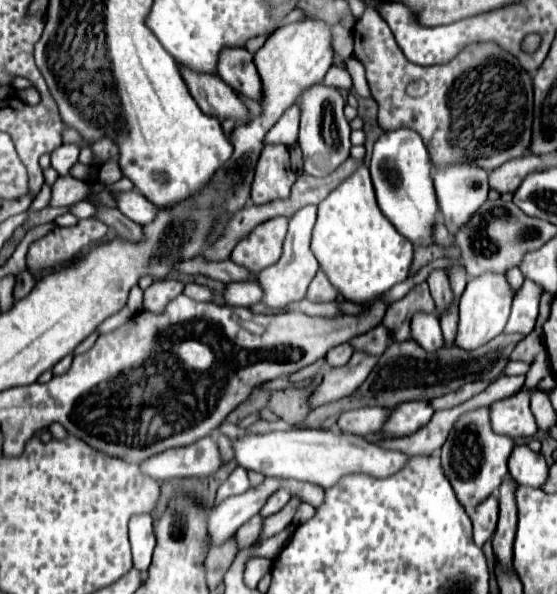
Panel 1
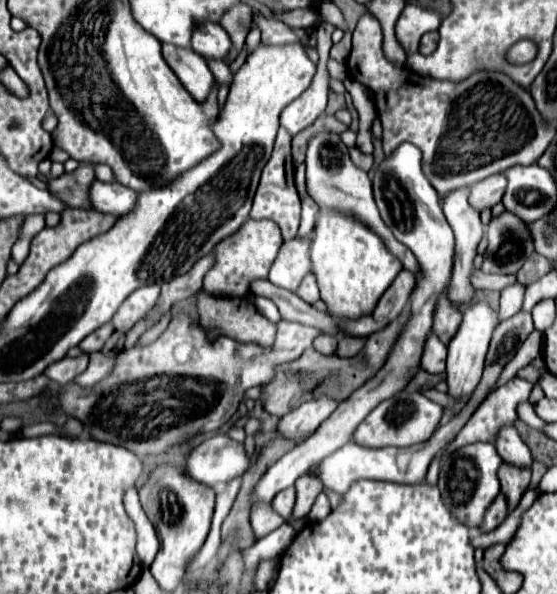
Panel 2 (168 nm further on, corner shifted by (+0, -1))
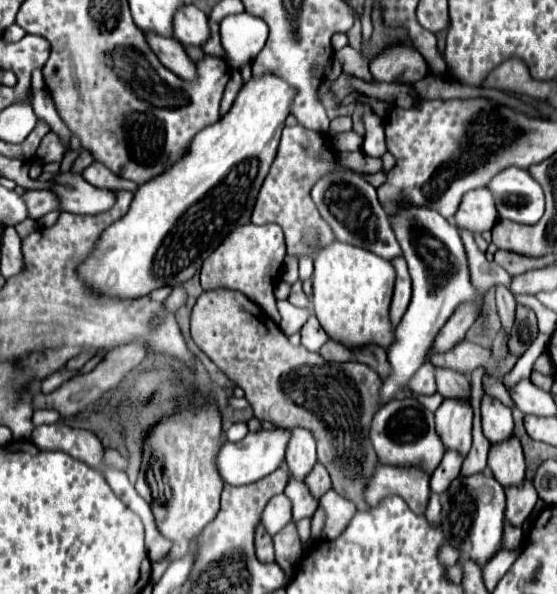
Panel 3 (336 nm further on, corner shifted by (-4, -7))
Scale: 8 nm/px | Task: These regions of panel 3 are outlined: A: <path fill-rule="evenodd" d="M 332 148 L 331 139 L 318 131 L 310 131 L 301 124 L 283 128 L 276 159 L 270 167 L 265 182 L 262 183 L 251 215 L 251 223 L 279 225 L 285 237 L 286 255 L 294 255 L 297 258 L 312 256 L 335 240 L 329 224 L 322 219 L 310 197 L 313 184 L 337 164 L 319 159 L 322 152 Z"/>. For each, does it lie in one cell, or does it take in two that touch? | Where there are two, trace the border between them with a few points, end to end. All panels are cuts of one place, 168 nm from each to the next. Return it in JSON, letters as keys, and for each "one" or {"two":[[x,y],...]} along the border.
{"A":"one"}

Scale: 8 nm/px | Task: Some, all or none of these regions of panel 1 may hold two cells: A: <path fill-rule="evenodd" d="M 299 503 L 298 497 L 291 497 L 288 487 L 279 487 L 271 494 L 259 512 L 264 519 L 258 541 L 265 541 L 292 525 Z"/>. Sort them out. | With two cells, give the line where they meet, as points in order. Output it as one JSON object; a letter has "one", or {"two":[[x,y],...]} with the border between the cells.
{"A":{"two":[[291,497],[280,509],[264,518]]}}

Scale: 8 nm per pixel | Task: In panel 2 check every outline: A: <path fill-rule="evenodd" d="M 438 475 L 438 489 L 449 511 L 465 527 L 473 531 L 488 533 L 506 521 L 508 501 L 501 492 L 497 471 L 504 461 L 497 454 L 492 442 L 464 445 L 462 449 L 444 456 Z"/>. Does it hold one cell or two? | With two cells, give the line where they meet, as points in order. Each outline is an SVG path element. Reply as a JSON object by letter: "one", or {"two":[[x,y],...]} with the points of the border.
{"A":{"two":[[500,491],[486,508],[483,520],[478,528],[479,530]]}}

